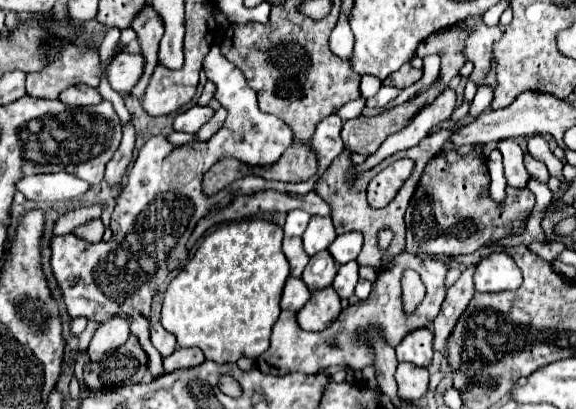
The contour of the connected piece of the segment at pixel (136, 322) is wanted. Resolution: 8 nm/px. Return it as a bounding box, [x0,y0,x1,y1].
[49,44,293,378]

